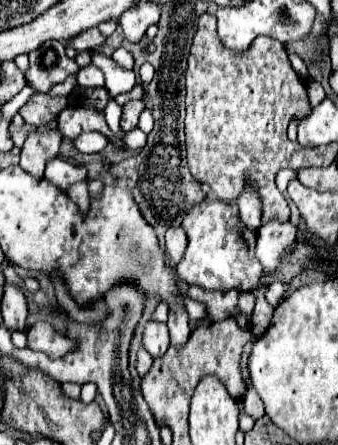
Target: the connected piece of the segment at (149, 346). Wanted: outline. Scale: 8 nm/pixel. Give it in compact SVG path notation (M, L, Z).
M151 320L145 326L143 332L143 348L151 354L151 356L161 356L163 352L167 352L169 348L169 332L167 332L167 324L165 322L155 322Z

